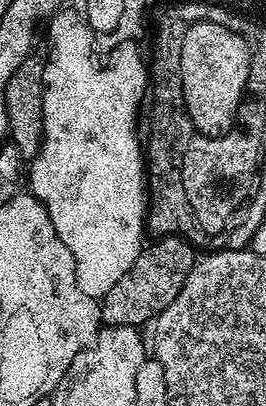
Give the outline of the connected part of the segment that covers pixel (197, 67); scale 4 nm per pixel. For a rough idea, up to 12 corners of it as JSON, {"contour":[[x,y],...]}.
{"contour":[[230,27],[188,29],[186,111],[199,136],[234,127],[248,49]]}

